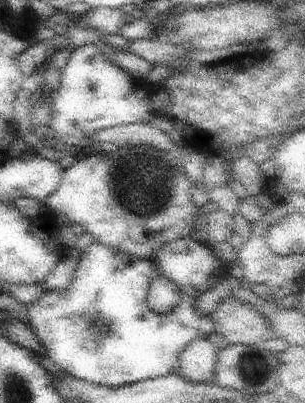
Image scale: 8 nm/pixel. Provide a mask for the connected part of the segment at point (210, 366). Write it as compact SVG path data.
M208 339L192 341L180 355L179 375L189 381L213 382L220 348Z

